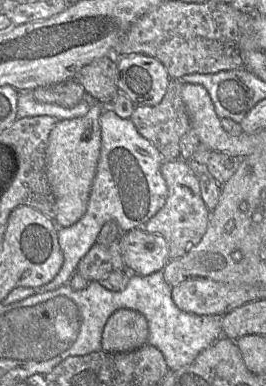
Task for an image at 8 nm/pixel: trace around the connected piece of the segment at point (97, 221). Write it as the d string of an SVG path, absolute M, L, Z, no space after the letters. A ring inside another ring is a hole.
M105 108L99 118L101 129L100 156L96 174L91 186L87 209L84 215L75 224L69 227L58 228L58 242L63 254L63 264L58 274L47 284L39 287L39 293L45 293L69 284L72 275L77 271L79 261L96 243L96 238L102 226L108 221L115 221L122 232L134 228L144 228L147 221L152 218L165 204L168 188L161 173L164 162L159 150L146 138L139 134L130 119L122 119L111 108Z

